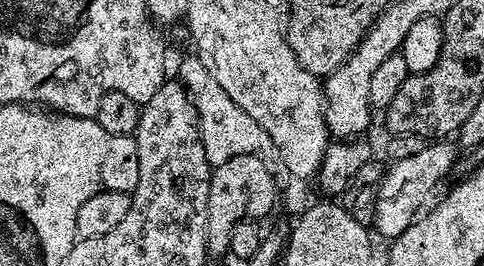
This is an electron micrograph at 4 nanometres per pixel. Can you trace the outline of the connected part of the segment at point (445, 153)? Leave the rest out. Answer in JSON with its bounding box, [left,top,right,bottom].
[372,142,458,241]

